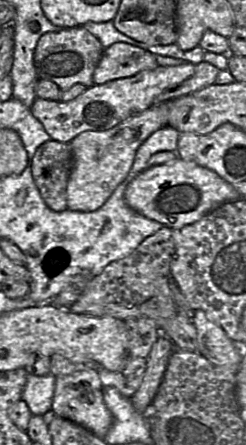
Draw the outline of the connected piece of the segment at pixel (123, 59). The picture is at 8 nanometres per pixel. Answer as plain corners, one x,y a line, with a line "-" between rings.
114,43
104,49
93,73
93,84
128,78
159,67
157,55
127,43

